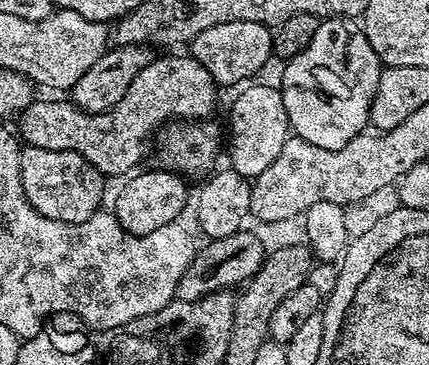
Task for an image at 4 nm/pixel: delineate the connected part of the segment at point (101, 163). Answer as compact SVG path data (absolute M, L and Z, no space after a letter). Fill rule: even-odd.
M159 56L152 57L150 66L141 68L137 76L133 76L133 84L129 84L129 92L121 96L121 100L111 110L106 110L100 114L86 114L83 109L76 106L70 100L64 102L54 102L47 98L44 102L32 100L23 113L18 115L19 130L17 134L27 146L36 146L37 148L49 148L53 152L77 152L89 160L104 174L123 174L127 176L136 169L135 166L143 157L148 157L149 143L158 135L159 131L172 120L207 120L212 117L215 110L215 90L217 84L201 64L190 56L184 58L163 58ZM163 69L163 74L157 71Z

